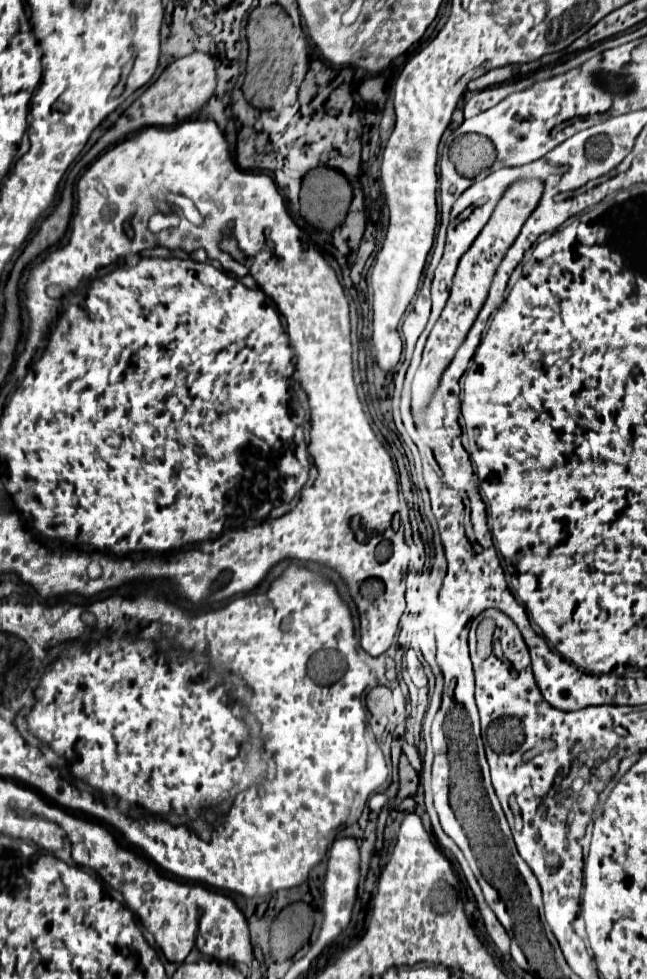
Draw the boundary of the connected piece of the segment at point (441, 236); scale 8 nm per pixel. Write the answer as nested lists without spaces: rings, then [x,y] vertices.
[[[444,155],[440,157],[440,193],[441,193],[441,206],[440,206],[440,221],[438,225],[438,232],[435,239],[435,245],[433,248],[433,254],[431,261],[427,265],[424,271],[424,287],[430,287],[433,279],[433,274],[438,266],[440,259],[442,258],[444,247],[446,243],[446,233],[450,221],[450,212],[454,201],[474,183],[474,179],[468,179],[468,177],[462,177],[454,167],[452,162],[448,158],[444,158]]]

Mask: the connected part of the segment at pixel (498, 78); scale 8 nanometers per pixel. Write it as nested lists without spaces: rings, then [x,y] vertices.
[[[512,67],[492,69],[492,71],[488,71],[486,75],[470,81],[470,83],[468,83],[468,89],[470,89],[470,91],[482,91],[482,89],[486,89],[486,87],[506,83],[506,81],[510,81],[510,79],[512,79]]]

